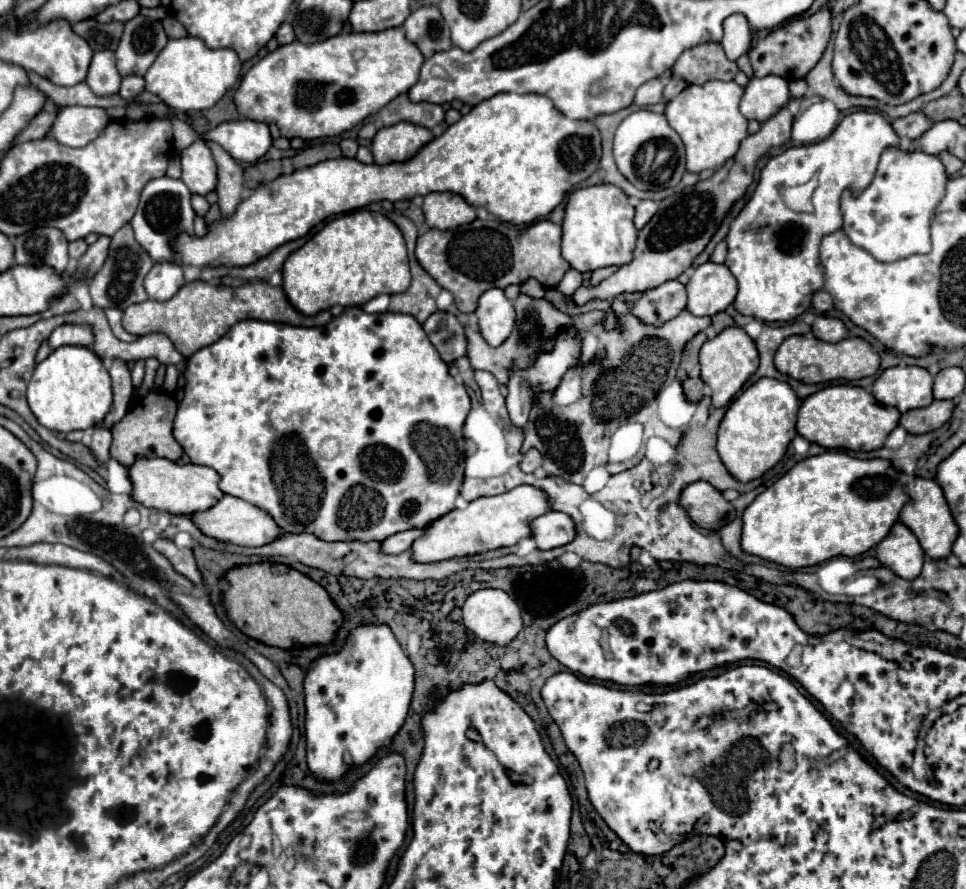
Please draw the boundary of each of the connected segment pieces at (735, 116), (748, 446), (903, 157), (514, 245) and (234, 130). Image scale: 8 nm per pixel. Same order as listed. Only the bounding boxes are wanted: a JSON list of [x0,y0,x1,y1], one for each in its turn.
[[665,80,747,172],[717,378,799,482],[843,146,949,262],[415,218,571,314],[201,120,271,162]]

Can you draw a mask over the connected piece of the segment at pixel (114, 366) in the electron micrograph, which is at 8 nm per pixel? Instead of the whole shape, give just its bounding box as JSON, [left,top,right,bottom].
[103,360,133,426]

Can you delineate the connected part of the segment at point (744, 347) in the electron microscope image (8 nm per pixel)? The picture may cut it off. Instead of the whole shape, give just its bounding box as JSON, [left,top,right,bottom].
[701,326,759,408]

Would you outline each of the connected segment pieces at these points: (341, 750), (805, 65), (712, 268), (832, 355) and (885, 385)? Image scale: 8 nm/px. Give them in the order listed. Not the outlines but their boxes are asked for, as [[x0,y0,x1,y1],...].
[[303,624,413,780],[749,6,833,80],[687,262,737,316],[775,334,881,384],[873,366,933,412]]

